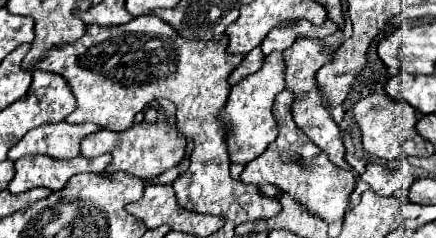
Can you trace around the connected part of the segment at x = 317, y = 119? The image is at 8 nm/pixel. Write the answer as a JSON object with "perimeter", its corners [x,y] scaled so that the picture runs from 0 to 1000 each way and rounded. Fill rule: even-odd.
{"perimeter":[[[773,130],[745,164],[681,164],[667,197],[658,197],[649,214],[649,256],[654,256],[658,374],[667,374],[667,391],[677,399],[677,424],[667,450],[677,517],[732,626],[741,626],[750,643],[759,685],[768,685],[782,710],[805,710],[805,693],[791,676],[791,609],[787,609],[787,576],[782,576],[782,542],[773,534],[773,517],[764,508],[755,466],[741,450],[732,374],[722,349],[722,307],[732,298],[732,282],[750,273],[768,239],[768,214],[778,206],[782,164],[787,164],[787,130]]]}

